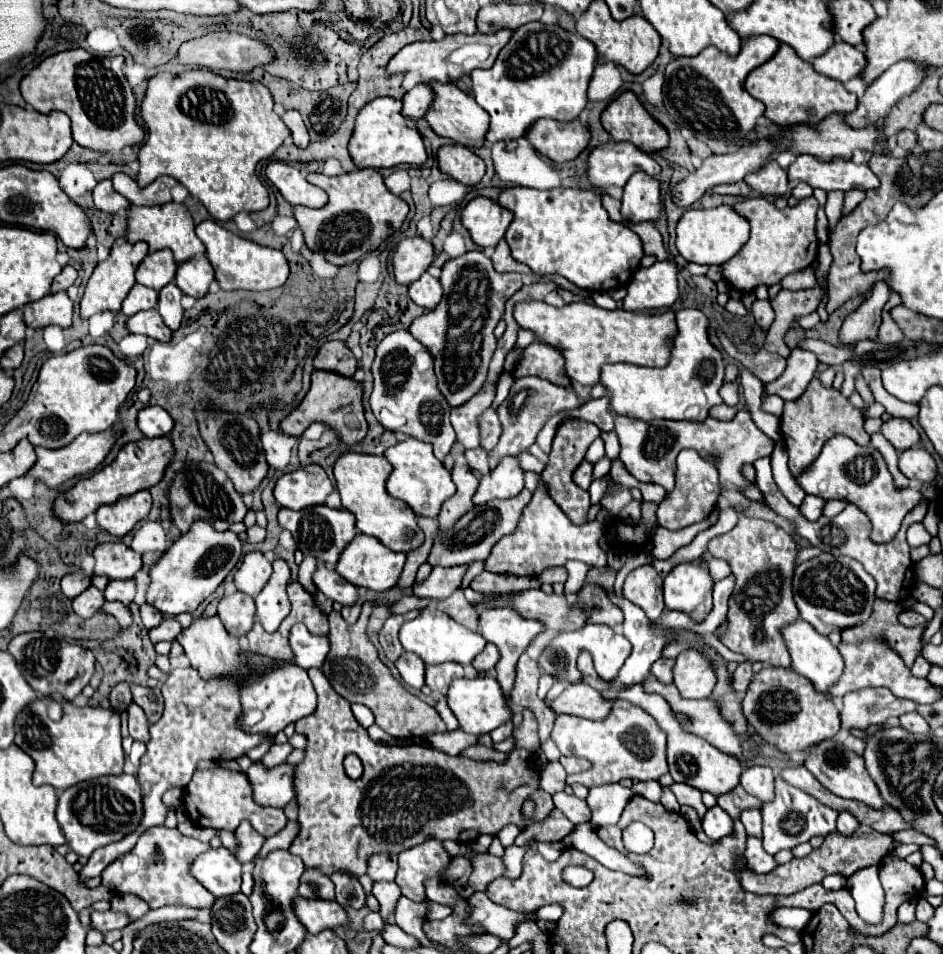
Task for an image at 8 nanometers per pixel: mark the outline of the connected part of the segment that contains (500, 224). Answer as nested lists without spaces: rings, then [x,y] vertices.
[[[477,196],[469,202],[469,206],[465,206],[461,220],[471,232],[473,242],[487,248],[495,246],[503,238],[513,214],[509,214],[509,210],[505,210],[505,206],[501,206],[497,200]]]

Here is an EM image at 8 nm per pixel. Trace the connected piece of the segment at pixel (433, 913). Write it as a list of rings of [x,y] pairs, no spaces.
[[[431,902],[429,904],[429,912],[427,912],[427,918],[429,920],[441,920],[441,918],[447,918],[451,914],[451,908],[449,906],[441,906],[437,902]]]

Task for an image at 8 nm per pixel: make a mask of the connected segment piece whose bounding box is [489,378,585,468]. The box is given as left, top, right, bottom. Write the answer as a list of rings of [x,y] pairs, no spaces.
[[[515,378],[507,400],[497,410],[501,426],[503,426],[503,434],[501,434],[499,444],[489,452],[489,466],[491,468],[497,466],[497,462],[501,458],[505,458],[505,454],[519,456],[521,452],[525,452],[535,442],[541,426],[553,414],[559,414],[559,412],[565,412],[565,410],[575,410],[581,404],[585,404],[585,400],[577,396],[573,384],[557,386],[557,384],[553,384],[545,378]]]

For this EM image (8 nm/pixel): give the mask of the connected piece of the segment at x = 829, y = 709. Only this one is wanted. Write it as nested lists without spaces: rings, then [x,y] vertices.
[[[763,668],[749,684],[743,700],[743,714],[763,742],[777,746],[777,750],[787,756],[833,738],[841,728],[839,710],[833,700],[821,696],[807,678],[801,678],[801,674],[791,668]]]

